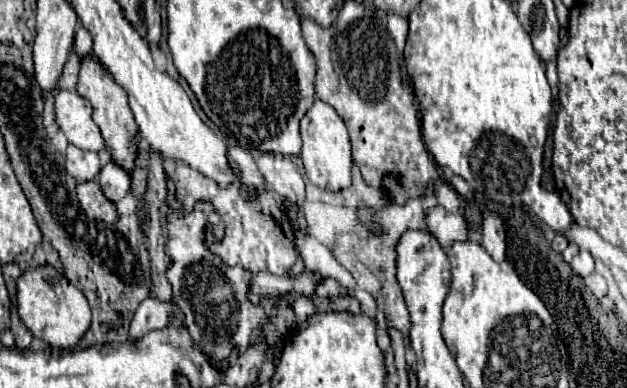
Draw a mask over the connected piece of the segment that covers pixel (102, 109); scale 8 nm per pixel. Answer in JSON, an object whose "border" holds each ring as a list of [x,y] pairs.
{"border":[[[87,56],[81,62],[77,92],[91,102],[93,120],[103,134],[103,140],[105,140],[105,146],[107,146],[107,152],[109,152],[111,160],[115,160],[115,164],[119,164],[121,168],[127,168],[127,172],[131,174],[135,170],[135,156],[137,156],[137,148],[135,148],[137,124],[131,116],[131,108],[127,104],[127,94],[123,92],[123,88],[119,88],[113,82],[113,78],[107,74],[107,70],[103,70],[101,64],[93,56]]]}

